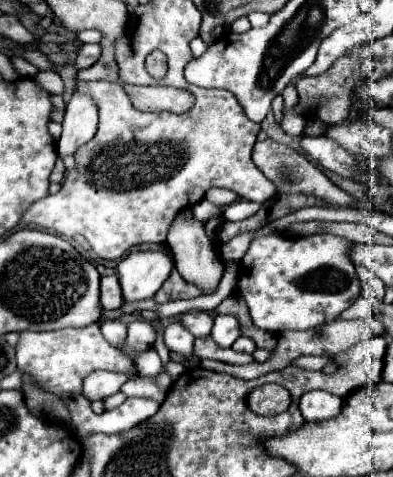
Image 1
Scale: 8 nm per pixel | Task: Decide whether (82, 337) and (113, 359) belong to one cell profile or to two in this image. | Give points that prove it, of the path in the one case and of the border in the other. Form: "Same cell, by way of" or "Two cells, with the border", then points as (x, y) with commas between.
Same cell, by way of (96, 358)

